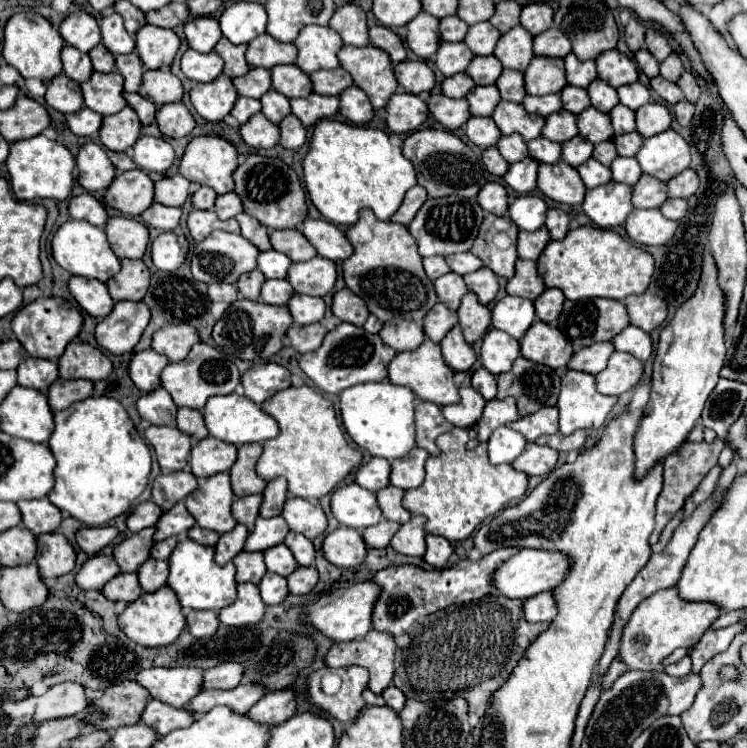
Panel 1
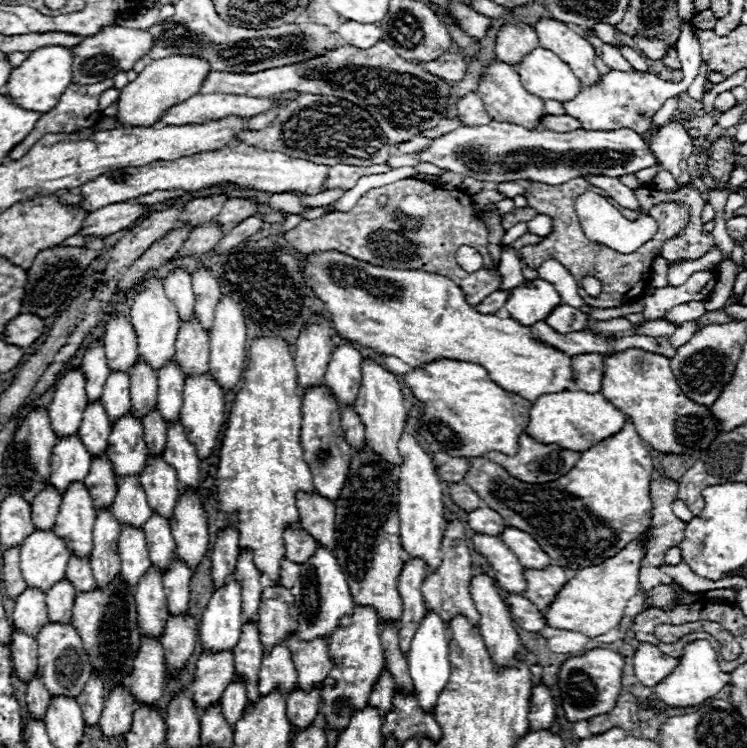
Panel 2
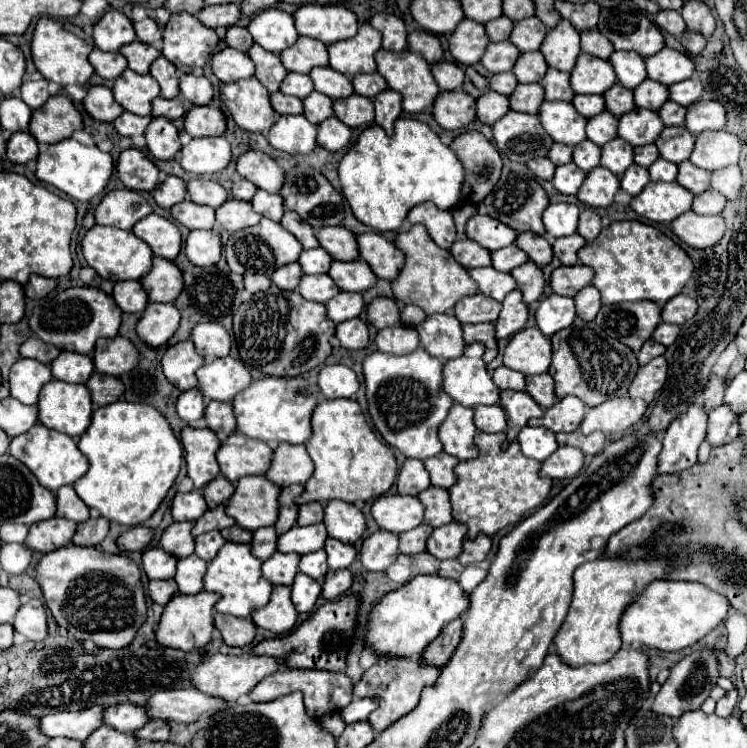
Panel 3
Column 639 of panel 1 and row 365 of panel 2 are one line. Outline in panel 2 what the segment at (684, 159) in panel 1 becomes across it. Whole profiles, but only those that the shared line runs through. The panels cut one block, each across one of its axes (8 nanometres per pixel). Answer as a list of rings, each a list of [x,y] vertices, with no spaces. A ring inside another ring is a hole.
[[[156,276],[146,278],[138,286],[138,290],[132,298],[132,306],[130,306],[130,320],[132,320],[132,326],[138,334],[138,354],[140,354],[140,358],[148,360],[148,364],[152,364],[152,368],[156,368],[156,370],[162,368],[174,356],[174,342],[176,342],[176,332],[178,332],[180,318],[178,318],[176,306],[166,298],[160,278],[156,278]]]

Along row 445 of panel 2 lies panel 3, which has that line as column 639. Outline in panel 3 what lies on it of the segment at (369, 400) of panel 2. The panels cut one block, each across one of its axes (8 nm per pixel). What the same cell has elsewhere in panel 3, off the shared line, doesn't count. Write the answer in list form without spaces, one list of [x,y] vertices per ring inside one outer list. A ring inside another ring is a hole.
[[[656,356],[650,360],[650,364],[642,366],[640,372],[636,372],[636,380],[632,380],[632,388],[628,390],[630,398],[642,398],[646,404],[650,404],[656,396],[656,392],[664,386],[668,378],[668,364],[664,356]]]

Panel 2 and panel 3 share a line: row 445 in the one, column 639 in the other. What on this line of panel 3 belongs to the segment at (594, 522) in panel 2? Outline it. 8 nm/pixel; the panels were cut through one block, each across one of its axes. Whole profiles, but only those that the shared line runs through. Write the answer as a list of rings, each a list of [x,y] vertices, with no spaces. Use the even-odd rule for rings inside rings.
[[[658,580],[646,586],[646,590],[626,608],[620,620],[620,636],[630,646],[650,646],[666,652],[676,652],[696,644],[708,632],[712,632],[730,612],[728,600],[718,592],[710,592],[700,582],[684,580]]]

